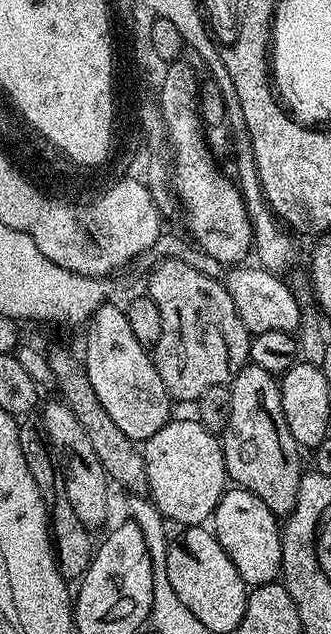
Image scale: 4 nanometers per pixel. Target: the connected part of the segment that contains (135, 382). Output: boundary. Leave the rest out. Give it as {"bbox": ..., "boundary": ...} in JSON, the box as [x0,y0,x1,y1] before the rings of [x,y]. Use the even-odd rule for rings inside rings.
{"bbox":[84,300,172,444],"boundary":[[[107,300],[100,308],[96,308],[85,327],[84,363],[89,383],[105,411],[112,416],[113,423],[131,441],[142,444],[147,438],[156,436],[156,432],[160,432],[160,428],[171,421],[172,399],[168,388],[164,388],[164,380],[160,380],[160,372],[154,367],[151,351],[142,346],[140,340],[136,340],[125,309],[121,305],[113,306],[112,302]]]}

